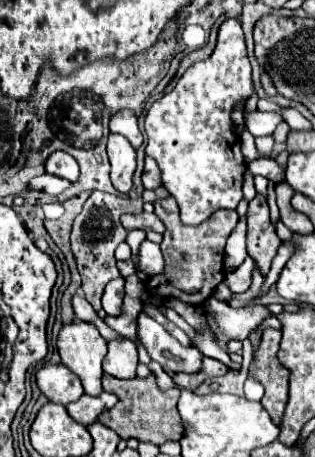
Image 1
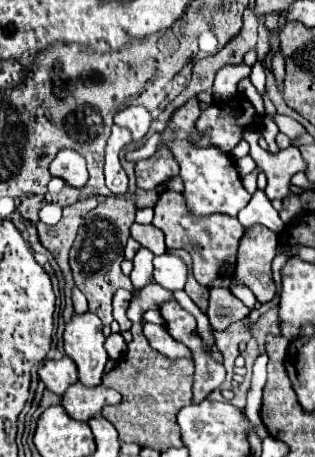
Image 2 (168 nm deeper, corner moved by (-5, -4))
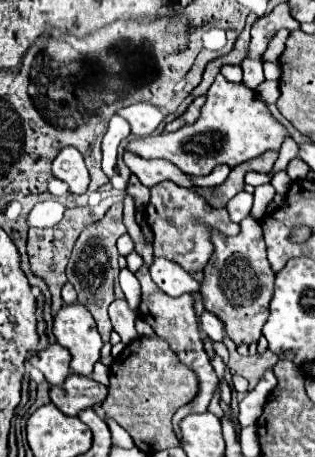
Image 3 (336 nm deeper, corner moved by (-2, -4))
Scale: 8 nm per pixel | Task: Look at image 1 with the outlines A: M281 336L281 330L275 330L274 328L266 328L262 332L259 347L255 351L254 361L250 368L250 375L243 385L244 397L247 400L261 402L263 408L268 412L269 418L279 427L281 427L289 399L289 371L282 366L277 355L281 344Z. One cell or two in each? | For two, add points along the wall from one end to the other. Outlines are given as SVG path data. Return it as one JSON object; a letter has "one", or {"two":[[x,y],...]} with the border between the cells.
{"A":{"two":[[250,374],[263,386],[264,393],[259,401]]}}

